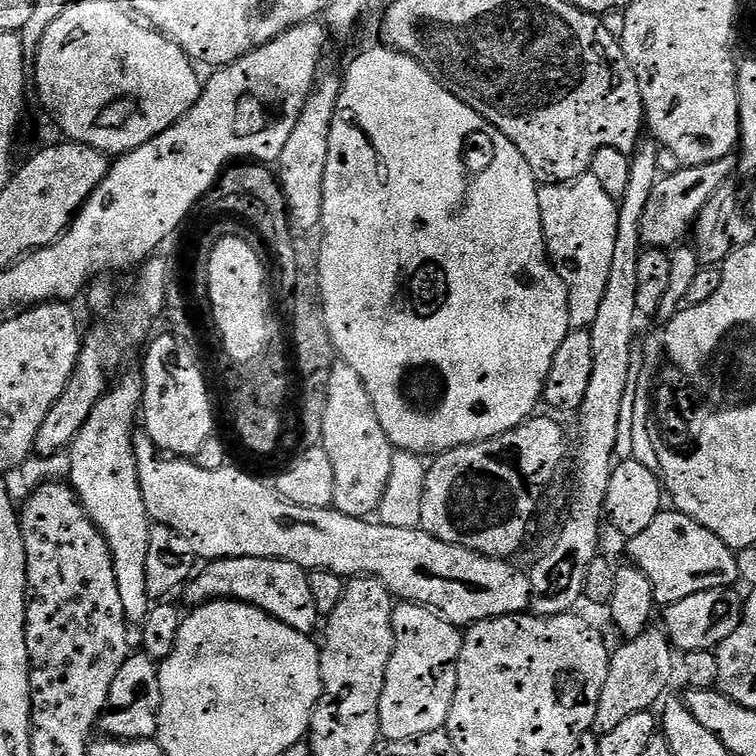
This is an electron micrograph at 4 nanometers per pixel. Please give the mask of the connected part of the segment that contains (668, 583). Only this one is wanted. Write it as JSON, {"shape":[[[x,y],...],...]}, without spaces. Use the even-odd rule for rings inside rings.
{"shape":[[[661,510],[642,530],[642,534],[631,537],[627,541],[628,556],[633,565],[650,578],[650,586],[654,590],[654,598],[657,605],[667,606],[674,602],[682,602],[682,598],[690,598],[690,594],[702,594],[702,590],[718,590],[719,588],[732,588],[740,580],[738,574],[738,562],[736,561],[736,552],[718,538],[718,534],[710,534],[706,526],[698,526],[694,518],[675,510]]]}

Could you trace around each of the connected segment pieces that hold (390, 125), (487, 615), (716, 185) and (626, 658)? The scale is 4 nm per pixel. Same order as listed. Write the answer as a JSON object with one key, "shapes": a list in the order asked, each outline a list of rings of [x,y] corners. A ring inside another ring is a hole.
{"shapes":[[[[377,46],[377,48],[370,49],[369,52],[362,53],[349,66],[348,73],[343,73],[340,97],[336,103],[336,113],[334,114],[334,122],[328,141],[330,142],[330,154],[326,158],[324,201],[322,202],[322,218],[320,219],[320,228],[322,233],[324,232],[324,237],[320,240],[320,248],[318,247],[322,319],[326,322],[332,345],[336,348],[339,359],[343,363],[354,366],[354,370],[358,370],[358,378],[362,378],[362,382],[366,386],[366,394],[370,394],[372,405],[378,414],[378,422],[382,422],[382,430],[386,430],[386,438],[391,442],[393,449],[417,454],[425,454],[424,452],[439,454],[448,452],[458,446],[489,440],[498,434],[506,434],[510,430],[514,430],[537,411],[536,403],[539,405],[544,395],[544,383],[550,374],[554,354],[558,350],[558,346],[562,346],[562,342],[566,342],[569,332],[573,331],[570,322],[570,310],[568,309],[568,291],[562,282],[562,278],[557,274],[548,255],[548,250],[544,246],[542,214],[538,210],[540,188],[530,170],[530,166],[526,166],[526,158],[522,158],[522,154],[518,154],[518,146],[514,146],[514,142],[510,142],[510,138],[506,138],[506,134],[502,134],[502,130],[498,130],[490,122],[486,122],[486,118],[482,118],[473,108],[466,106],[466,102],[462,102],[457,96],[450,94],[450,90],[441,86],[418,61],[406,54],[395,52],[392,48],[383,46]],[[467,156],[480,156],[480,168],[468,169]]],[[[147,434],[136,436],[136,465],[149,517],[155,523],[170,526],[182,534],[201,561],[274,558],[294,562],[309,570],[333,572],[335,576],[345,578],[375,578],[387,586],[397,601],[422,604],[457,626],[471,626],[480,620],[493,620],[499,616],[518,616],[527,613],[532,603],[532,582],[527,571],[519,572],[508,560],[496,560],[492,556],[442,542],[420,528],[398,530],[368,518],[350,518],[333,507],[307,508],[288,504],[269,485],[267,488],[250,473],[239,472],[233,466],[202,470],[188,458],[165,458]]],[[[735,155],[726,158],[718,158],[718,162],[710,162],[702,166],[694,166],[693,168],[681,167],[674,174],[669,176],[661,175],[657,179],[654,190],[650,194],[650,202],[646,202],[646,210],[642,214],[642,226],[640,227],[641,241],[650,248],[671,249],[673,246],[679,245],[684,235],[693,231],[694,225],[702,206],[706,206],[706,202],[710,202],[710,198],[724,184],[729,183],[733,179],[732,175],[737,175],[738,160]]],[[[649,626],[642,634],[625,639],[623,643],[617,652],[615,649],[608,657],[606,686],[602,686],[602,698],[598,698],[598,714],[594,714],[592,723],[592,732],[597,737],[610,734],[610,730],[616,729],[625,718],[655,709],[672,680],[674,649],[663,627]]]]}

